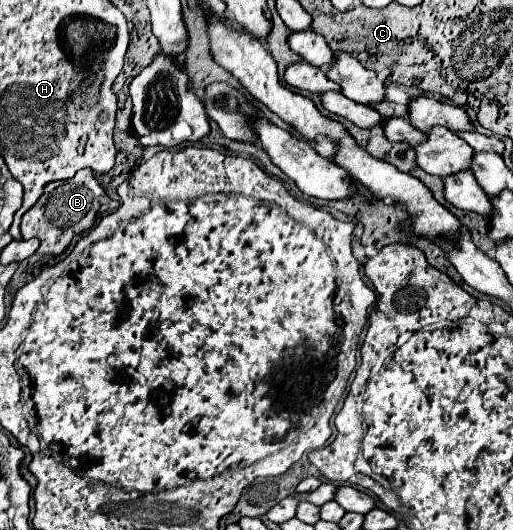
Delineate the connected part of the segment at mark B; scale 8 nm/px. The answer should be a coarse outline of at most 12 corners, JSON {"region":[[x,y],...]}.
{"region":[[92,169],[52,181],[20,223],[38,255],[62,255],[118,207]]}

